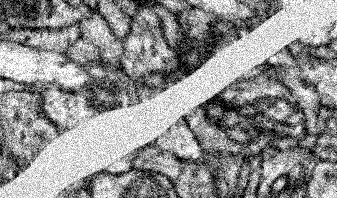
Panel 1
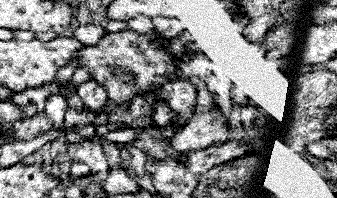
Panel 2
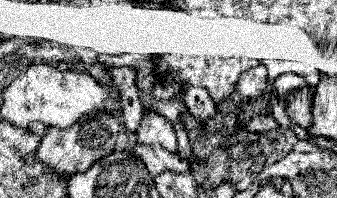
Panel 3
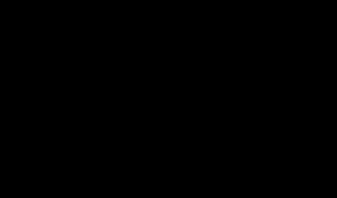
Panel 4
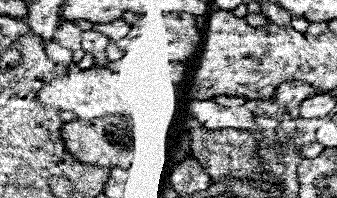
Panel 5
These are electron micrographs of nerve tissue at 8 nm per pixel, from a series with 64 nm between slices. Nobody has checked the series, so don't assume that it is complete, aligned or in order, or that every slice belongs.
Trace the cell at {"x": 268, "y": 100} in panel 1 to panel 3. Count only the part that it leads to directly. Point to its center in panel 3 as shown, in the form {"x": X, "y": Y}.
{"x": 256, "y": 80}

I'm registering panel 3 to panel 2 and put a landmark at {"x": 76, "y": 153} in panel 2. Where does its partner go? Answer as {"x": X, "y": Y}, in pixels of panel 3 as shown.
{"x": 259, "y": 147}

